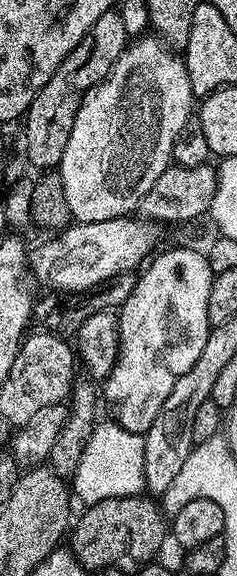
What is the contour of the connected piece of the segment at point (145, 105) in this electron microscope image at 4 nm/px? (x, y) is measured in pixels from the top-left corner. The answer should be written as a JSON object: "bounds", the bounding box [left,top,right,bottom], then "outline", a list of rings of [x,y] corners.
{"bounds":[58,34,193,224],"outline":[[[145,34],[133,39],[118,62],[114,62],[106,79],[84,94],[74,118],[74,130],[70,130],[70,142],[66,142],[66,151],[62,154],[58,171],[73,221],[81,224],[106,222],[135,213],[150,186],[154,186],[172,164],[174,138],[193,116],[190,74],[183,59],[155,35]]]}

